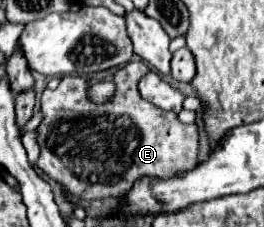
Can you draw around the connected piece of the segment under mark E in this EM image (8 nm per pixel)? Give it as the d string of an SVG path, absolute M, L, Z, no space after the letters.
M131 61L115 73L117 93L111 103L93 105L87 99L87 79L69 75L63 77L57 89L45 89L41 95L41 111L45 119L39 125L39 145L41 153L35 161L35 167L45 173L49 179L61 185L65 191L65 199L83 199L83 201L97 201L97 199L123 199L127 191L133 187L135 181L141 177L151 179L171 179L189 171L197 161L197 125L185 125L177 119L177 113L163 111L153 103L147 103L137 89L139 79L147 73L147 65L139 61Z

